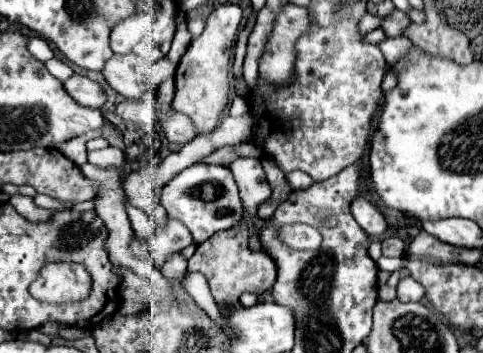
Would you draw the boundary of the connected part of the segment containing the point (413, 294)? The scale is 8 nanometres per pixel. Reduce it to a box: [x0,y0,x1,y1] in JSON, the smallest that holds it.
[397,274,425,302]

